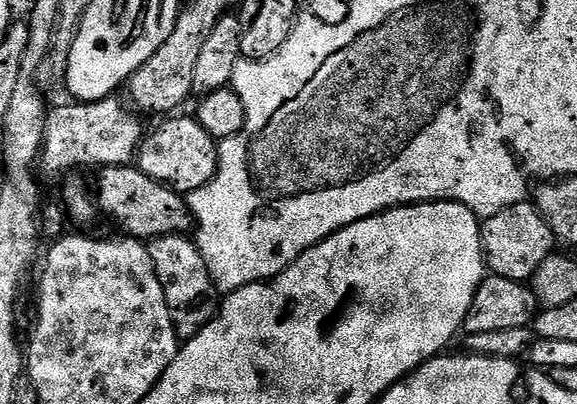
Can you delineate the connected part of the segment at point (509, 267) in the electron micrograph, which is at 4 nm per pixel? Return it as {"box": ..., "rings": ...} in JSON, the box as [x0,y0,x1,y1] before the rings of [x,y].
{"box":[482,201,557,283],"rings":[[[524,201],[501,209],[495,215],[482,220],[483,254],[490,274],[500,275],[509,281],[523,283],[530,280],[541,261],[545,261],[556,250],[557,238],[546,223],[534,202]]]}

